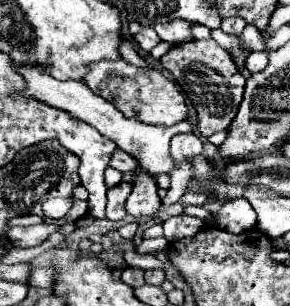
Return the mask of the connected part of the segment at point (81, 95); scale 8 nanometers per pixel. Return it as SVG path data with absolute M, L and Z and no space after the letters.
M19 67L17 71L27 81L27 87L25 87L23 95L35 97L35 99L39 99L39 101L43 101L47 105L57 107L57 109L65 109L67 113L75 115L77 119L93 125L105 137L113 139L117 143L117 147L121 147L123 151L133 155L141 163L141 167L145 171L149 171L151 175L169 173L173 169L170 139L180 132L191 132L192 130L188 120L171 127L161 127L161 125L147 125L147 123L137 121L137 119L127 119L127 117L123 117L123 113L119 109L113 107L111 101L105 101L103 97L97 97L83 81L57 81L57 79L49 77L47 73L43 73L43 69L39 69L39 67Z

